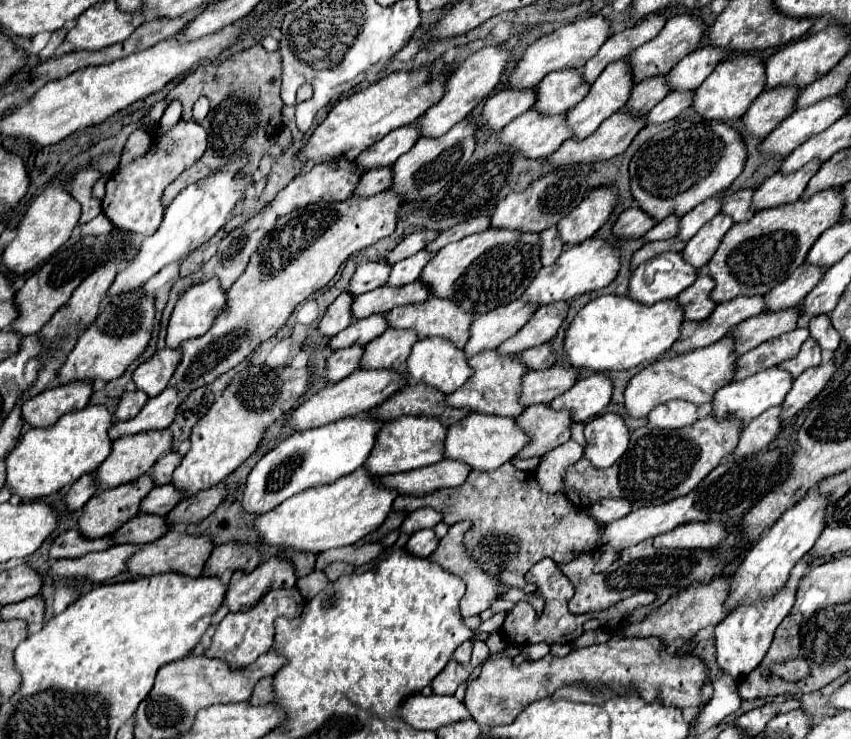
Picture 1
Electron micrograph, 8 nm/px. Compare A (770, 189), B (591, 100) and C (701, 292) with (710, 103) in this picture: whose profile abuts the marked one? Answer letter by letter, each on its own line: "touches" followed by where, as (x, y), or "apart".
A: apart
B: apart
C: apart

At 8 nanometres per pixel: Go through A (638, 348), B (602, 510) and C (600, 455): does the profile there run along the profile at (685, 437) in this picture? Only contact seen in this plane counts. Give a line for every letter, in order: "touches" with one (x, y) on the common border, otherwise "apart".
A: apart
B: touches (628, 501)
C: touches (626, 448)

